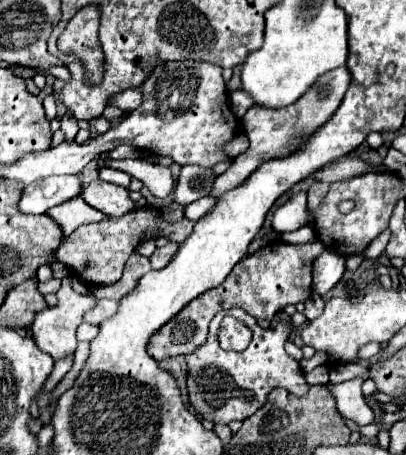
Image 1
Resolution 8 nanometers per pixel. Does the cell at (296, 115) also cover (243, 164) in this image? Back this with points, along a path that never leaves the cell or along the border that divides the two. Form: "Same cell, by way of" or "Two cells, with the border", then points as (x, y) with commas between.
Same cell, by way of (270, 141)

